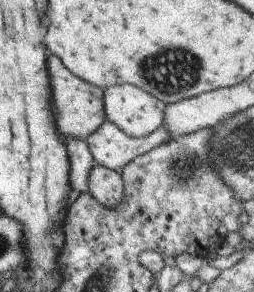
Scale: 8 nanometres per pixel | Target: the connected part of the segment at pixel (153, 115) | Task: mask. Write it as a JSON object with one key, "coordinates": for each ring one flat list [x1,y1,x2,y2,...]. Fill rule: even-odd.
{"coordinates":[[132,85,109,86,102,90,106,121,132,138,153,133,162,124,165,105]]}

